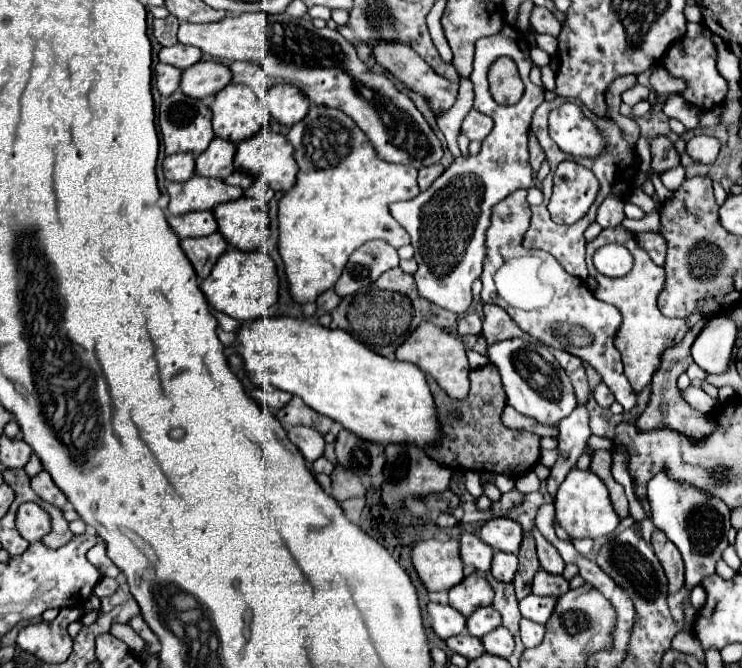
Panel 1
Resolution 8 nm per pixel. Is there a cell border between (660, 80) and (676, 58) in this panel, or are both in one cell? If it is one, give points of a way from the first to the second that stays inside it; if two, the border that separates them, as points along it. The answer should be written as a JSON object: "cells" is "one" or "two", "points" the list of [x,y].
{"cells":"two","points":[[659,64],[663,65],[671,76],[680,78],[686,84],[686,88],[681,94]]}

